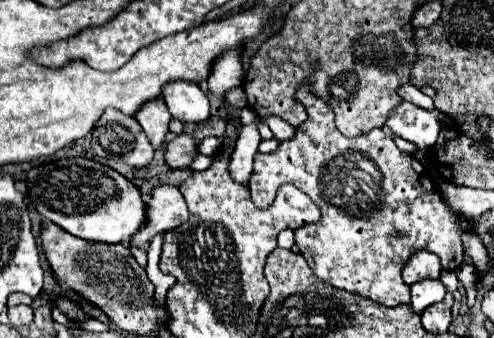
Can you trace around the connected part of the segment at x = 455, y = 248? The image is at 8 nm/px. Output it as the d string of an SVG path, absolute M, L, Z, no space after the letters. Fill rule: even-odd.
M302 86L296 98L308 112L306 122L298 126L292 140L280 142L274 154L256 154L248 188L252 202L260 210L266 210L274 202L276 190L282 184L294 184L320 208L320 222L306 224L294 232L300 254L314 274L334 288L394 308L408 304L410 288L402 280L402 268L416 250L436 252L444 270L456 270L464 256L462 226L456 214L442 202L426 166L412 154L400 152L392 136L382 128L358 138L342 136L334 126L334 112L320 98L312 96L308 86ZM366 158L374 164L376 172L360 170Z

